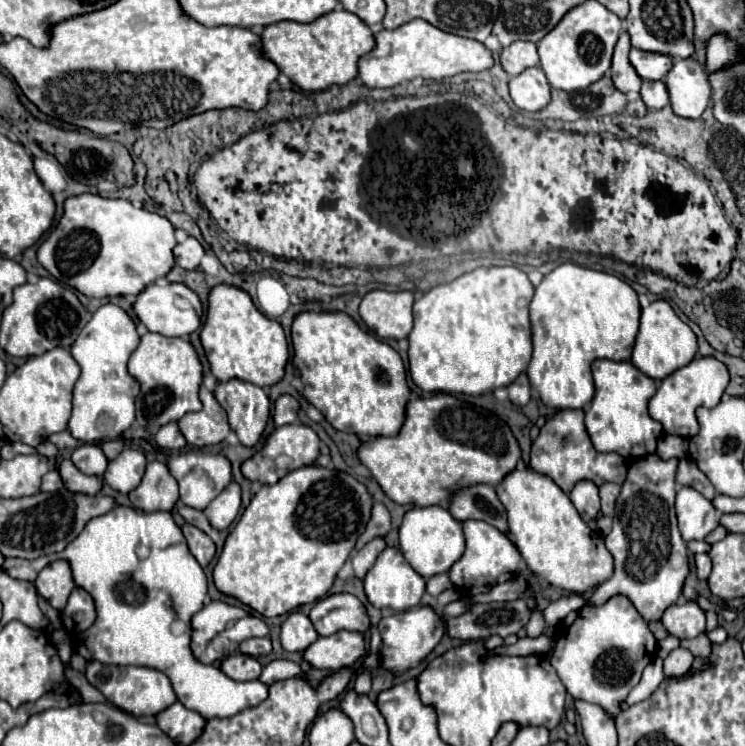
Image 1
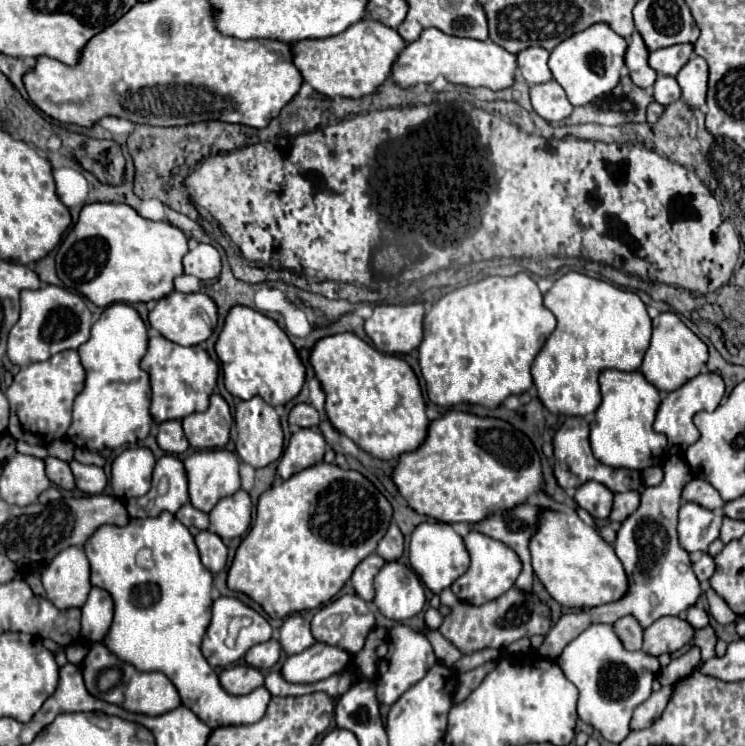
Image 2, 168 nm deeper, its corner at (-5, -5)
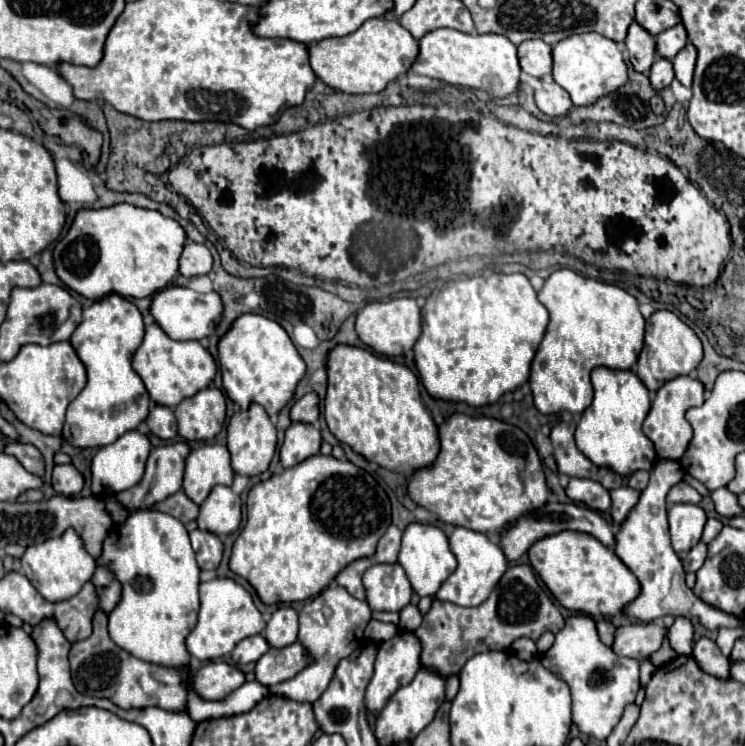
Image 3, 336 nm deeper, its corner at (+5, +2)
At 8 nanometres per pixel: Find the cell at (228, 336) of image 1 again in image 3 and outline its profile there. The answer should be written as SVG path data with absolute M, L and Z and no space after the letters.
M258 313L240 315L218 341L218 361L222 387L228 397L242 409L250 401L260 403L268 413L278 413L294 395L298 381L306 373L306 365L298 355L288 333L272 319Z

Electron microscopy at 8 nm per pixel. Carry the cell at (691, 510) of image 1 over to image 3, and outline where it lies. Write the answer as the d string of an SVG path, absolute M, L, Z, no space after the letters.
M676 503L668 509L668 523L674 551L690 551L702 537L706 513L700 505Z

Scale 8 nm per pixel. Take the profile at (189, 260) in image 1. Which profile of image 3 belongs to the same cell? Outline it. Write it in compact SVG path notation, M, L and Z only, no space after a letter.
M186 243L180 255L180 273L184 277L206 275L212 269L212 255L202 243Z

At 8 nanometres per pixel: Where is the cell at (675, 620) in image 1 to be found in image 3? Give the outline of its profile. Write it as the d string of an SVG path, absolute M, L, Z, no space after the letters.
M656 621L632 623L618 627L616 641L612 647L616 649L616 653L624 657L636 657L642 661L660 649L664 637L666 637L666 627L658 625Z

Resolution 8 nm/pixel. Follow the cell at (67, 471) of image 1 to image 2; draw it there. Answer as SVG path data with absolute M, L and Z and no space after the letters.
M46 456L44 458L44 466L46 466L46 476L50 478L50 482L62 490L74 490L74 476L70 472L68 462L58 460L54 456Z

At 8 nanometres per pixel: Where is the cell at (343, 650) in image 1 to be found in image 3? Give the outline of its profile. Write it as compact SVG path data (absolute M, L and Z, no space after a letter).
M300 641L284 647L284 649L270 649L260 661L256 663L256 679L262 685L276 685L280 681L292 679L296 673L306 669L312 663L310 655L306 653Z

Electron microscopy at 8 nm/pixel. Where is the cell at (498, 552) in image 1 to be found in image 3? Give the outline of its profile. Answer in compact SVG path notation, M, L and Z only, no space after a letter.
M466 527L454 529L454 533L450 535L450 549L458 559L458 567L442 583L436 597L442 599L442 601L452 601L452 603L462 605L462 607L476 607L476 605L480 605L482 601L488 599L488 595L492 593L492 589L496 587L496 583L500 581L504 571L508 569L506 555L488 535L476 533L476 531L466 529Z

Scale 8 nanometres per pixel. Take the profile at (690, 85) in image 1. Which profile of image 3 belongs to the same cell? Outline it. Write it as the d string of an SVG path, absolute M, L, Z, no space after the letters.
M686 43L684 49L672 59L672 65L674 65L676 79L684 87L690 87L692 85L692 75L694 75L694 65L696 65L696 49L694 49L694 45Z

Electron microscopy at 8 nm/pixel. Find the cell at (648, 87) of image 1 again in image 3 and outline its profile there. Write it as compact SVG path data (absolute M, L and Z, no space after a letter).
M658 57L650 69L650 85L654 87L654 91L662 91L664 87L668 87L674 79L674 71L672 71L672 63L664 61L662 57Z

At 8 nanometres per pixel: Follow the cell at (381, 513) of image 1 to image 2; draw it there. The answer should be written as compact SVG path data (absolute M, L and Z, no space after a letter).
M392 522L386 536L380 540L378 546L386 546L386 562L390 560L398 560L404 552L404 536L402 532L398 530L398 526Z

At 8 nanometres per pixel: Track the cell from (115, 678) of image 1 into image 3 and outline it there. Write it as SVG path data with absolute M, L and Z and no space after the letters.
M98 611L94 615L94 633L84 641L74 643L70 649L70 669L76 689L90 697L108 697L122 709L152 707L152 705L168 711L184 709L186 707L186 691L182 687L184 675L176 669L166 669L132 657L128 651L120 649L108 637L106 623L108 615Z

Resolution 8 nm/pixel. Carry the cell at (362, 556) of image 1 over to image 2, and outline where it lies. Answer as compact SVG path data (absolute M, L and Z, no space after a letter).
M370 554L366 560L362 560L356 566L356 570L354 570L352 578L350 578L356 594L362 600L366 600L366 602L374 600L374 586L372 586L372 582L374 582L374 576L378 574L378 570L382 568L382 564L384 564L384 560L378 554Z

